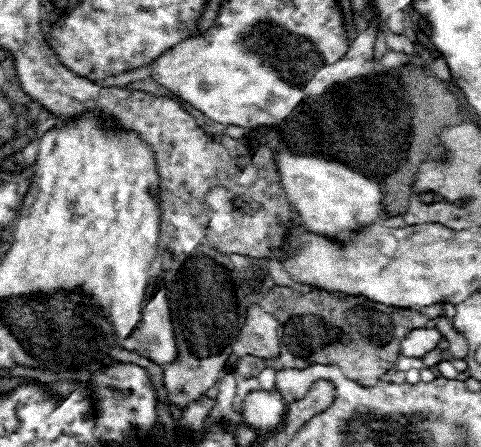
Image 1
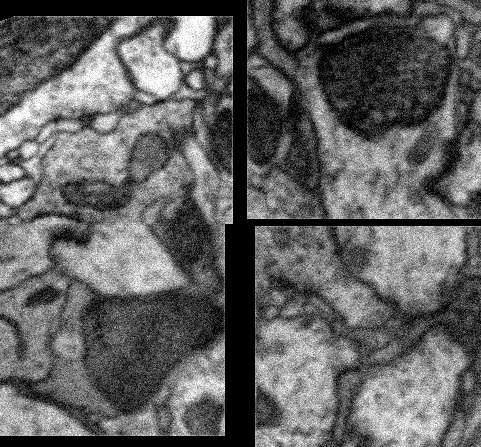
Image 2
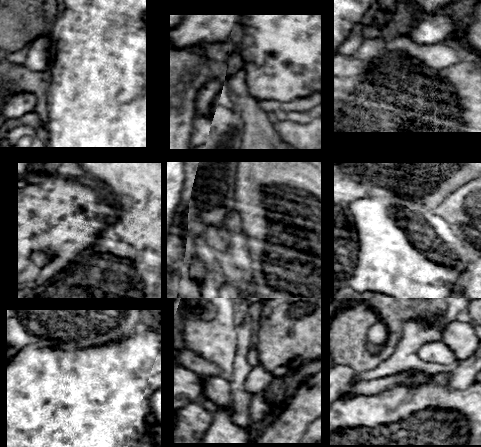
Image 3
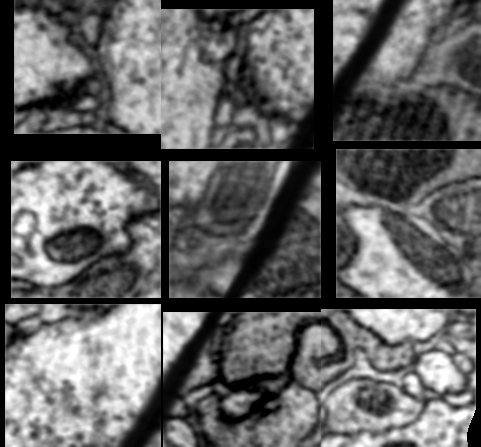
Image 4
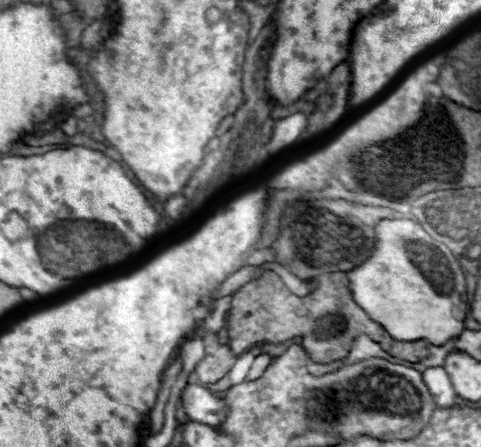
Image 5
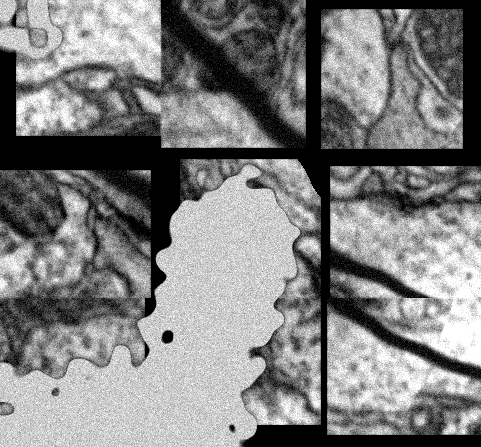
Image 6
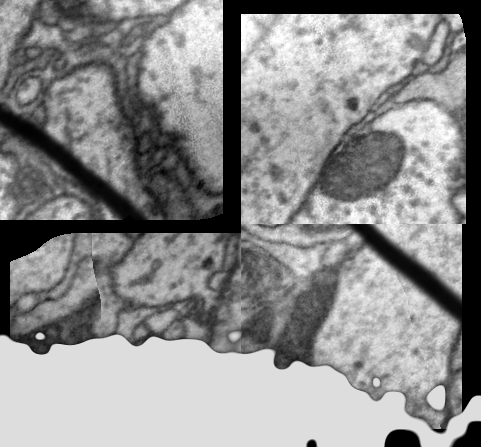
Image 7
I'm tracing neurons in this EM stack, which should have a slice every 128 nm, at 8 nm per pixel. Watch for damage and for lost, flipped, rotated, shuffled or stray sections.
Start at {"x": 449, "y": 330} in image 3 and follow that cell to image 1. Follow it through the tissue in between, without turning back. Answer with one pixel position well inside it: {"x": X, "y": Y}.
{"x": 419, "y": 342}

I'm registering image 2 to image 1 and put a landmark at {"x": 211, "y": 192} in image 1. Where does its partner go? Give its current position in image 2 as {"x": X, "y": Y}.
{"x": 289, "y": 246}

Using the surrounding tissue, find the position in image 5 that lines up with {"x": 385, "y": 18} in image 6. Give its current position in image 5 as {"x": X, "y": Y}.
{"x": 436, "y": 354}

